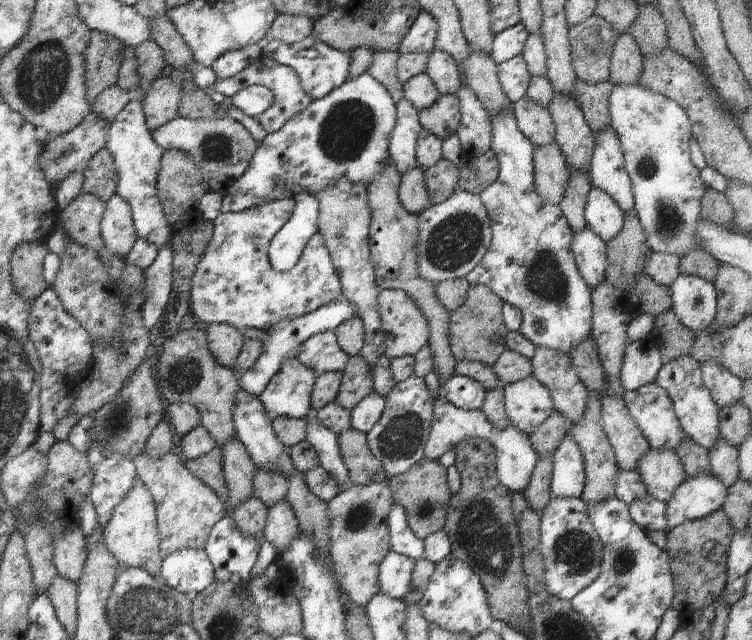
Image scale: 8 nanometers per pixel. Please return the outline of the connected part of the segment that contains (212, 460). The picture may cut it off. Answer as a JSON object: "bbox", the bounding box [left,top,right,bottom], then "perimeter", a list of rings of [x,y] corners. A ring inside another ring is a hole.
{"bbox":[184,446,229,504],"perimeter":[[[216,446],[212,452],[192,460],[184,460],[186,468],[204,484],[207,484],[226,504],[229,490],[225,481],[222,463],[222,450]]]}

